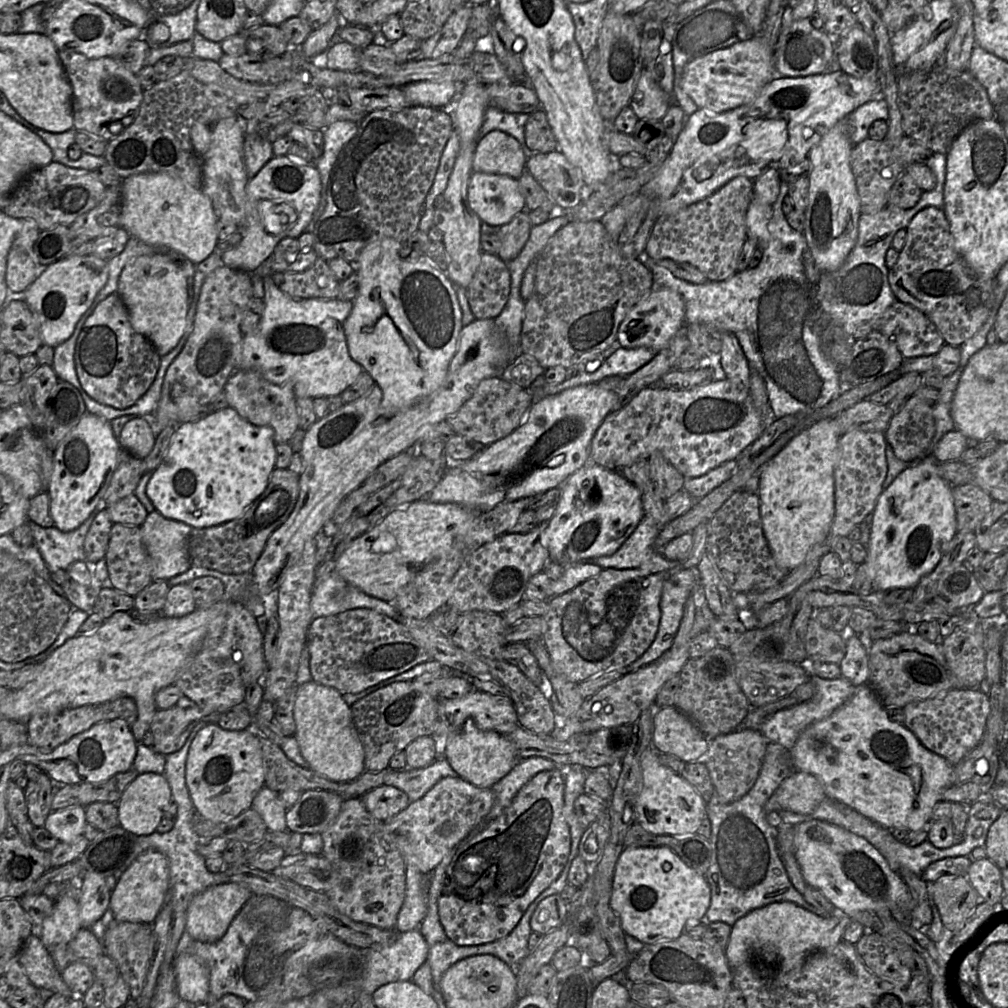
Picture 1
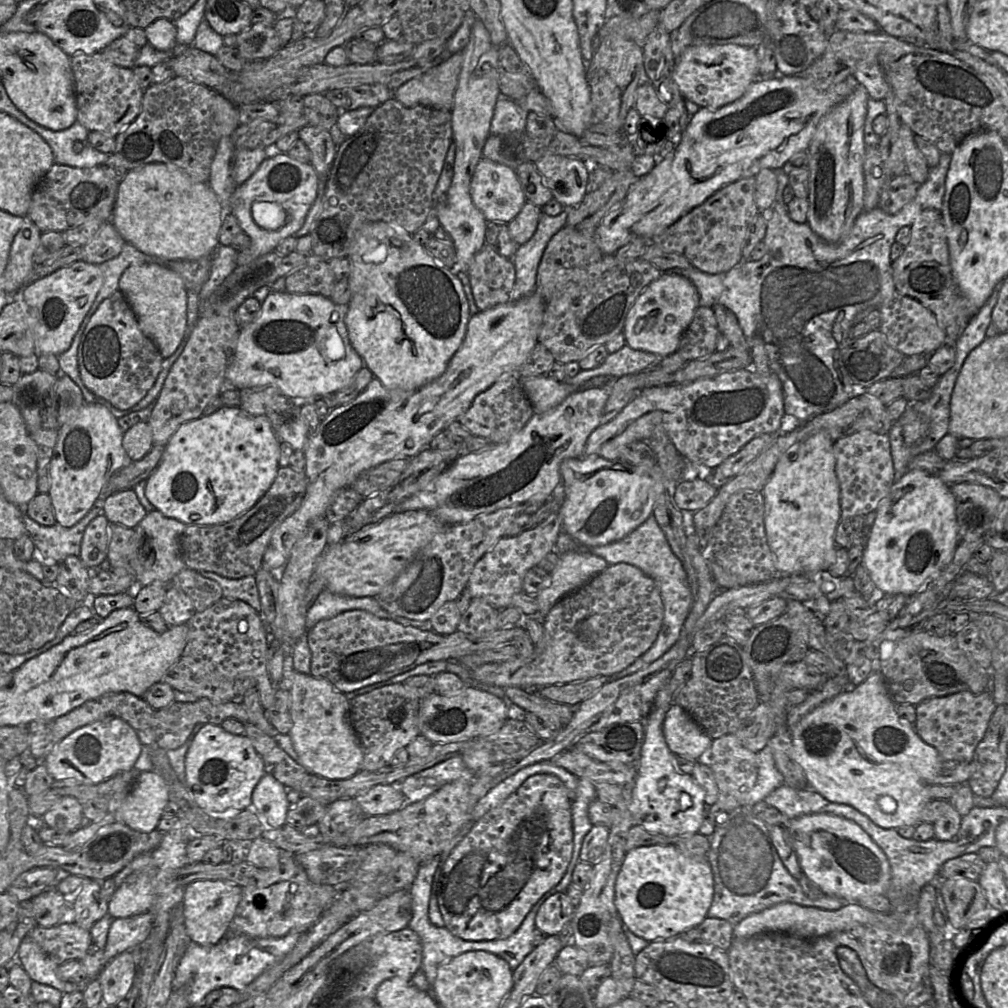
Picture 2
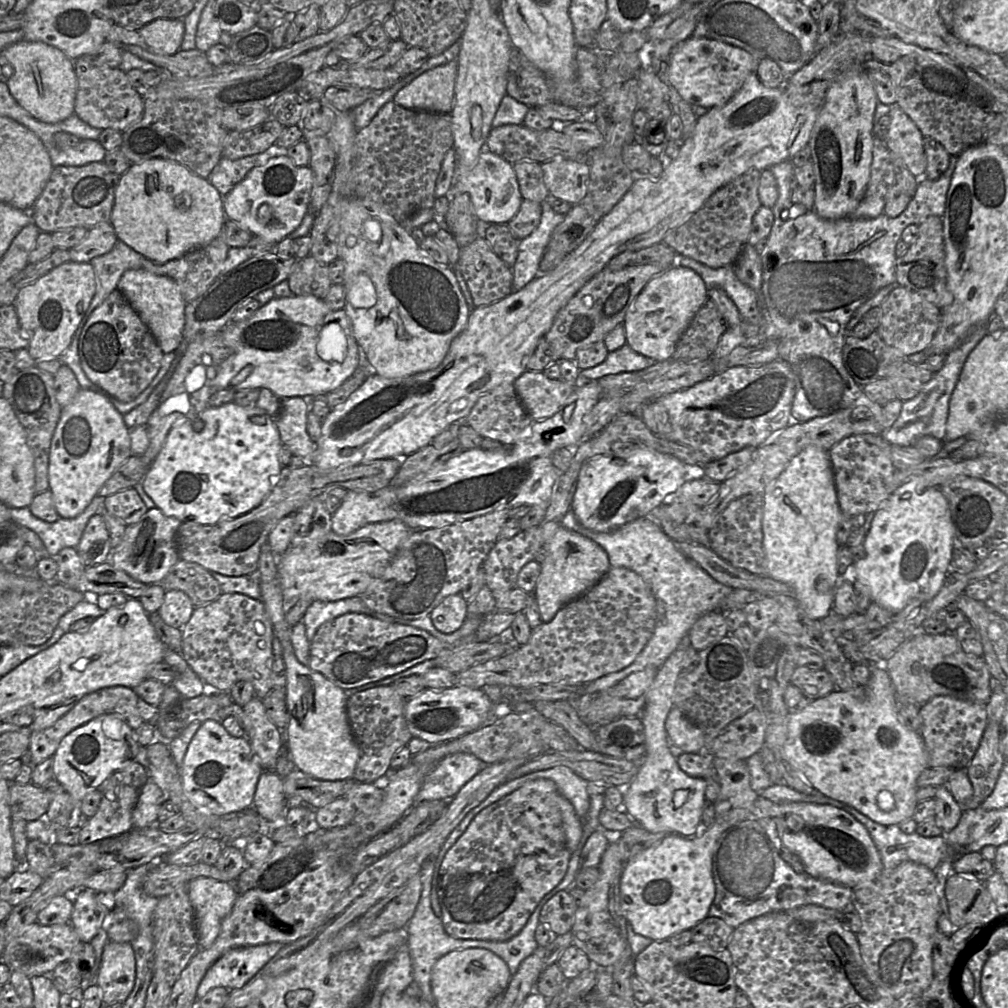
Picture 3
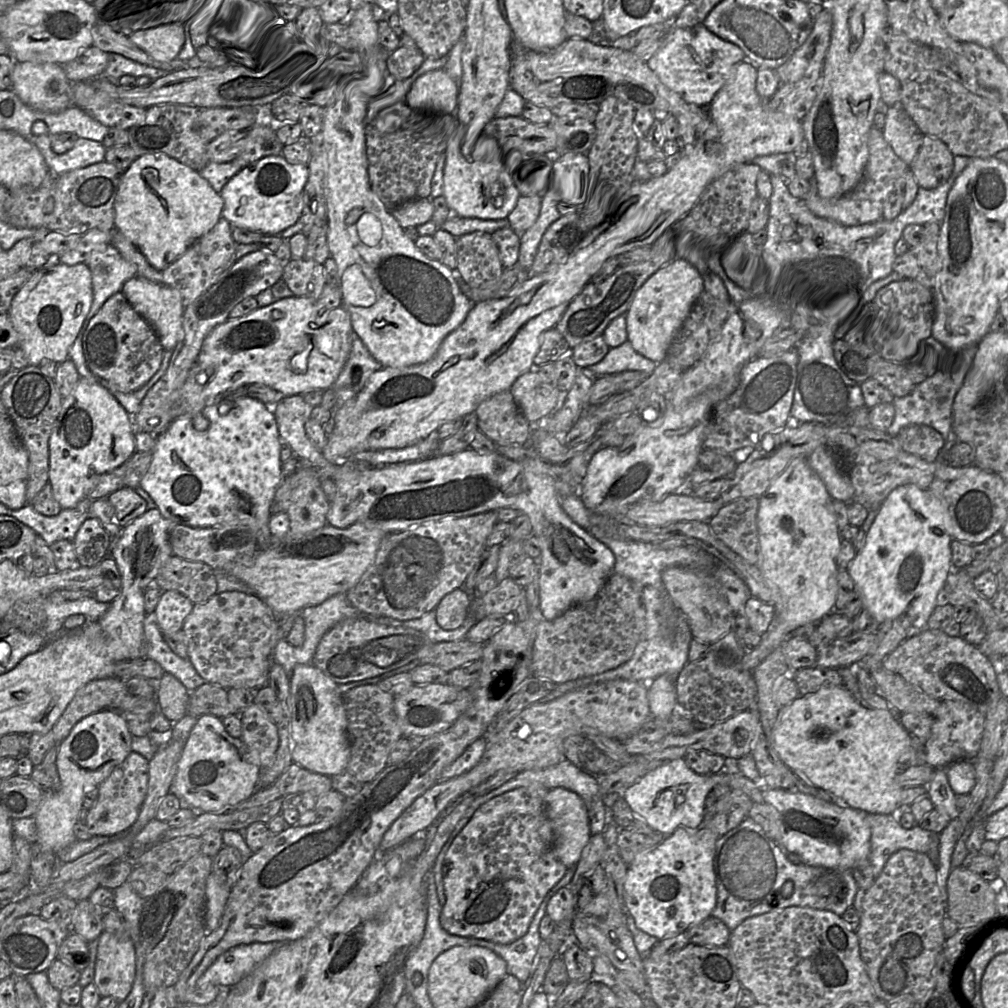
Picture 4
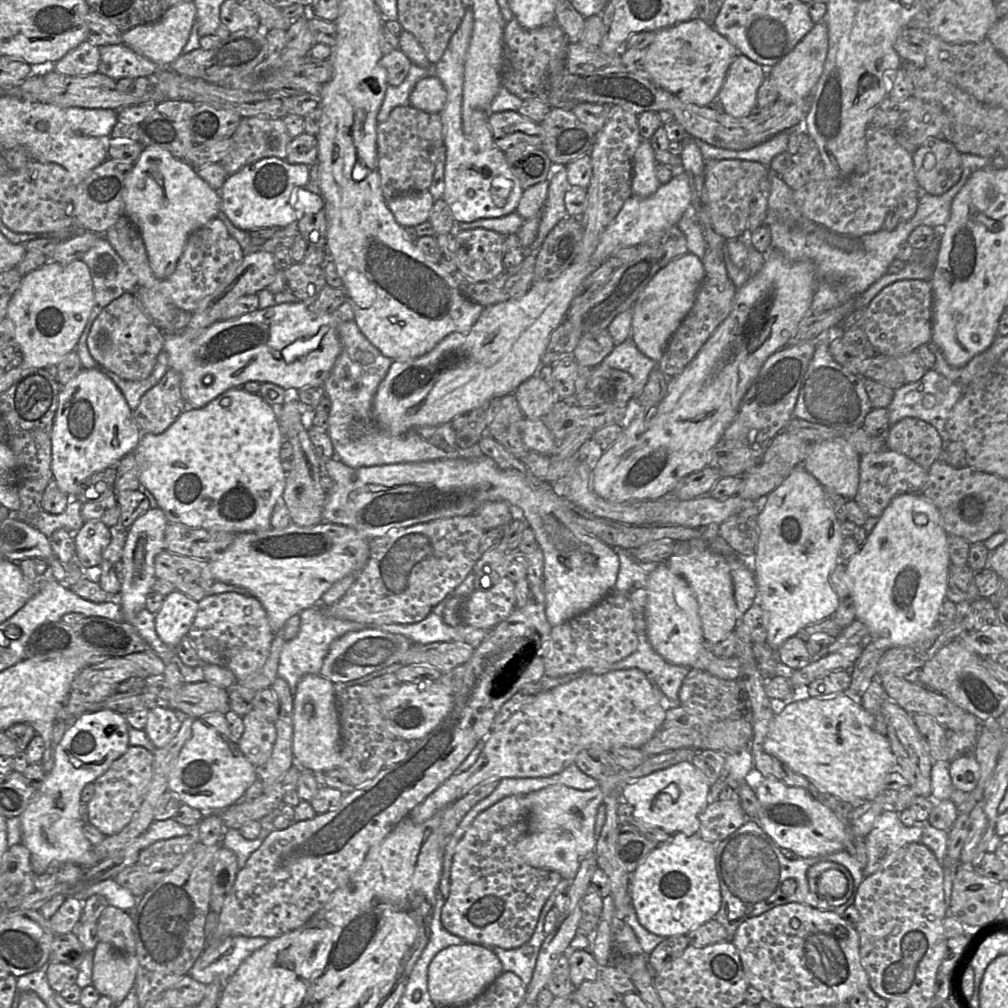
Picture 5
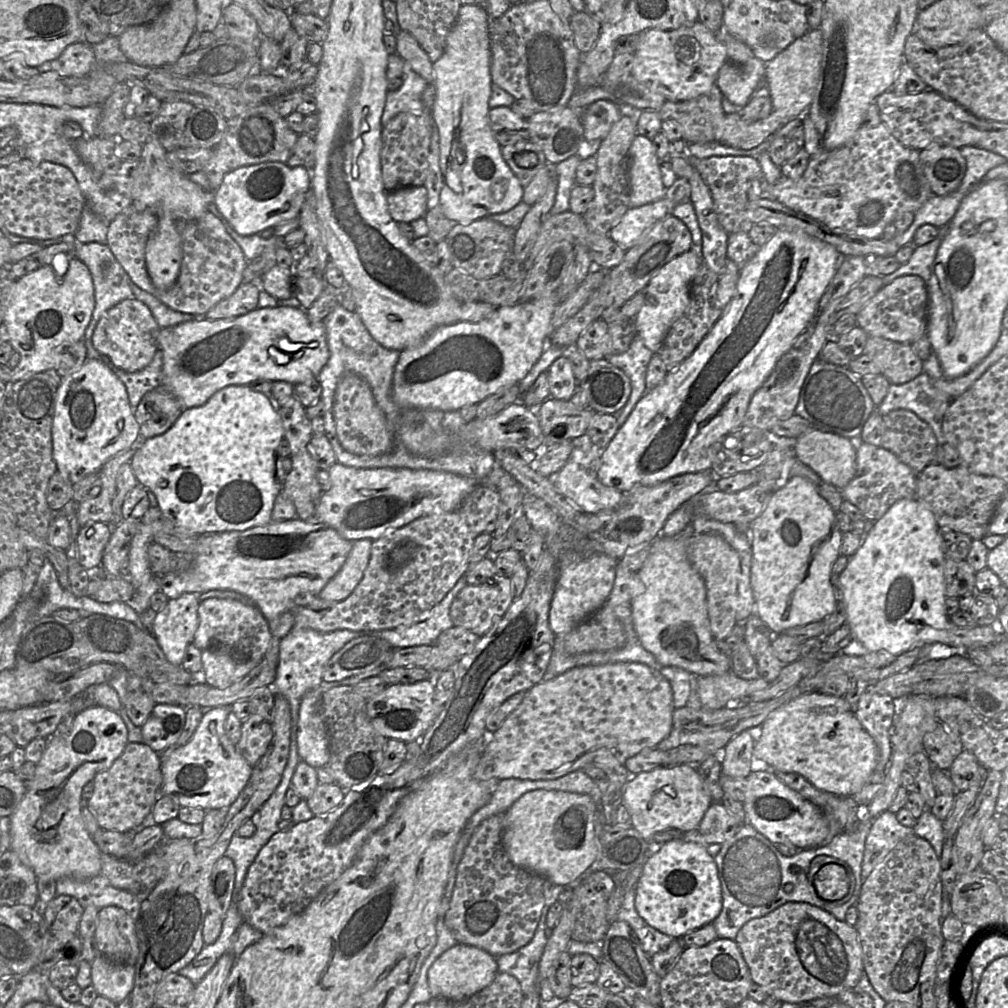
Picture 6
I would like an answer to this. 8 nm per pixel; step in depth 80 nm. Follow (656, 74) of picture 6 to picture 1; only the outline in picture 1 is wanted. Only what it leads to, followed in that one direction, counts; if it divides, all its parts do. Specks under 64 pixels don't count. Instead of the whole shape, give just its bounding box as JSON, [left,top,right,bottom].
[681,33,774,113]

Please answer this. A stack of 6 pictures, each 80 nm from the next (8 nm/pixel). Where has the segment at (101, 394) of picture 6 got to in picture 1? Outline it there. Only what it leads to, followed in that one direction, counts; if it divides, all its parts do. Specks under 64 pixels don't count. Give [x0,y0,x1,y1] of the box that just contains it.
[47,411,121,532]

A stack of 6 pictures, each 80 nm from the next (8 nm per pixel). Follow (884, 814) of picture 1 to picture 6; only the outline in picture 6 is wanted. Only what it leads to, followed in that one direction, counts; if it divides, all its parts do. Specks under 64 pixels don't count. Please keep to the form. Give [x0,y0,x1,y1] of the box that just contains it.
[753,692,878,797]

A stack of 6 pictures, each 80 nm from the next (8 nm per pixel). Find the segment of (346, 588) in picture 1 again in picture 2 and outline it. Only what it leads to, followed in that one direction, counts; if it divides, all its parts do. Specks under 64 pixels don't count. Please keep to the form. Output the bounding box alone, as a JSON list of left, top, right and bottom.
[306,588,433,631]

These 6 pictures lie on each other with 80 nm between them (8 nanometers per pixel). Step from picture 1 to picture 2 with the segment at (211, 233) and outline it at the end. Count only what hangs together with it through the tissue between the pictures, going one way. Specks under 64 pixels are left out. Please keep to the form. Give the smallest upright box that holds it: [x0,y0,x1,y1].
[110,163,225,260]

